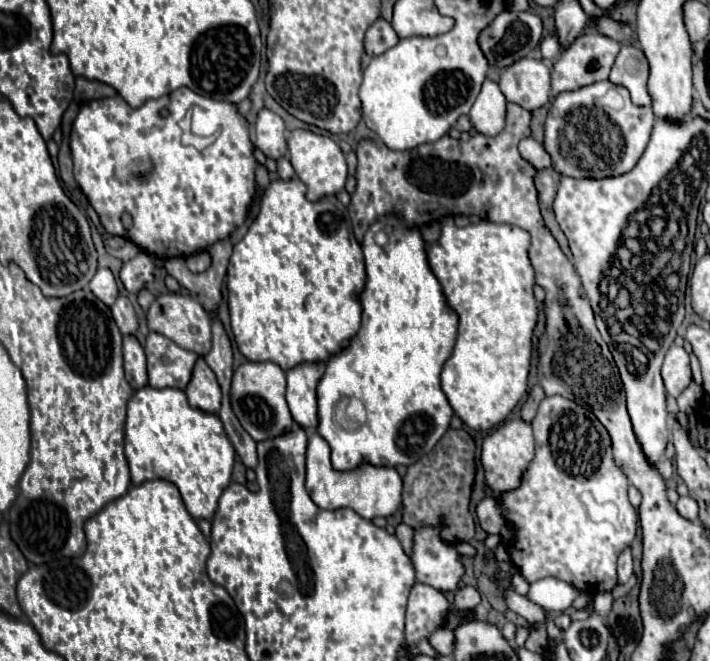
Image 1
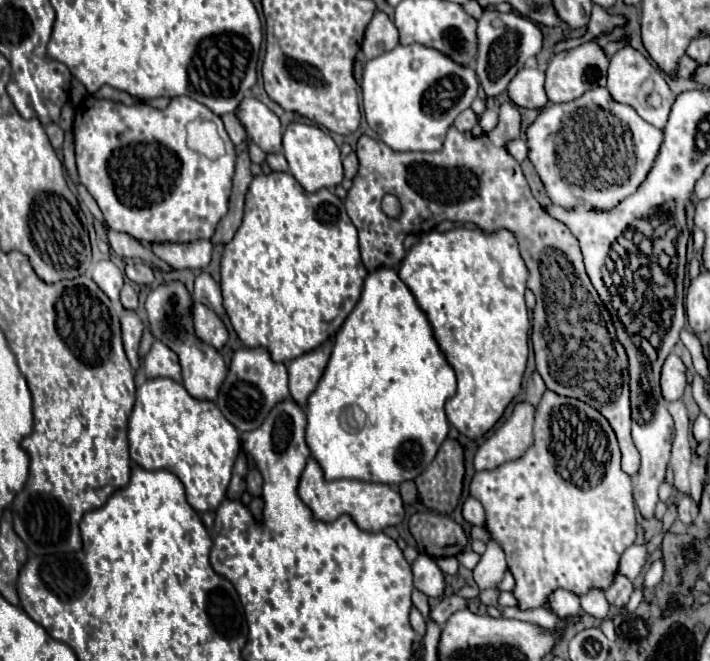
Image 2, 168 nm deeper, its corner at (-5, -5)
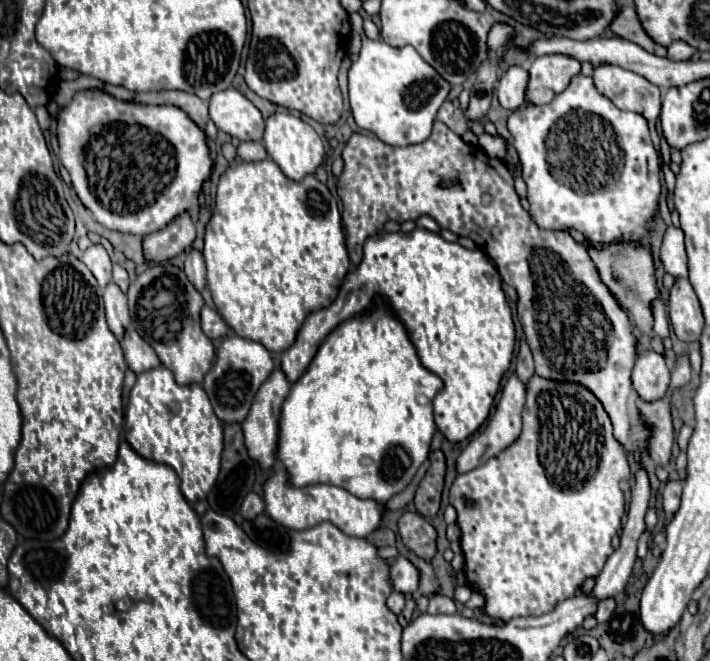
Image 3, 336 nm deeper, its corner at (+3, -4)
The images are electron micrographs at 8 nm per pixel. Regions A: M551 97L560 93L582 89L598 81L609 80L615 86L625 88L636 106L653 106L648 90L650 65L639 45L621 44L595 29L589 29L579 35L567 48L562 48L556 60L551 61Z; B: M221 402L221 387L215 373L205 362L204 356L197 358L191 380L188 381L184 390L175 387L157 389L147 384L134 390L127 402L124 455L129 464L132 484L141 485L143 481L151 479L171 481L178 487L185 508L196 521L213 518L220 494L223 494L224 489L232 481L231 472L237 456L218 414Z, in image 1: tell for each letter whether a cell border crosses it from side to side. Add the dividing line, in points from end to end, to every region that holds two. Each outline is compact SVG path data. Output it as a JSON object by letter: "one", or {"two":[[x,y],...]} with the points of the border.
{"A":{"two":[[621,44],[609,71],[608,79]]},"B":{"two":[[184,390],[186,398],[192,406],[217,414]]}}

